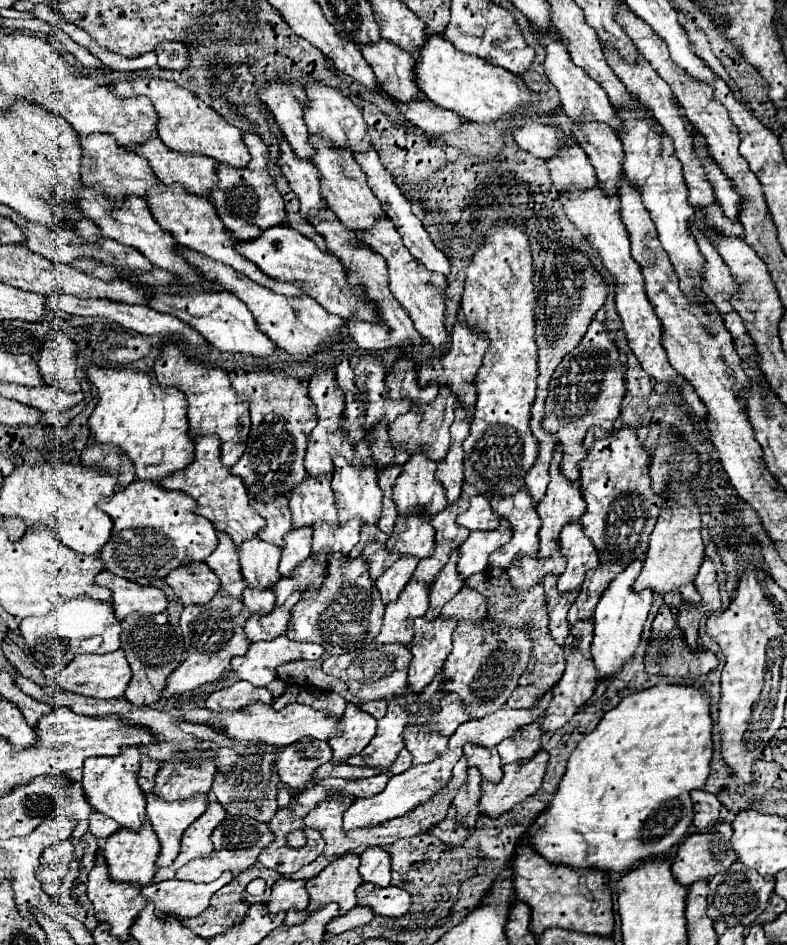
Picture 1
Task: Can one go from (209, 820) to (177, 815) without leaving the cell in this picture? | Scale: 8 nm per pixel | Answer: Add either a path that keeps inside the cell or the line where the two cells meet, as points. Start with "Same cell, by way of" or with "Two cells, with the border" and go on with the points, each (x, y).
Two cells, with the border (156, 872), (172, 865), (173, 861), (180, 855), (183, 833), (185, 833), (189, 825), (197, 817), (205, 813), (209, 797)

